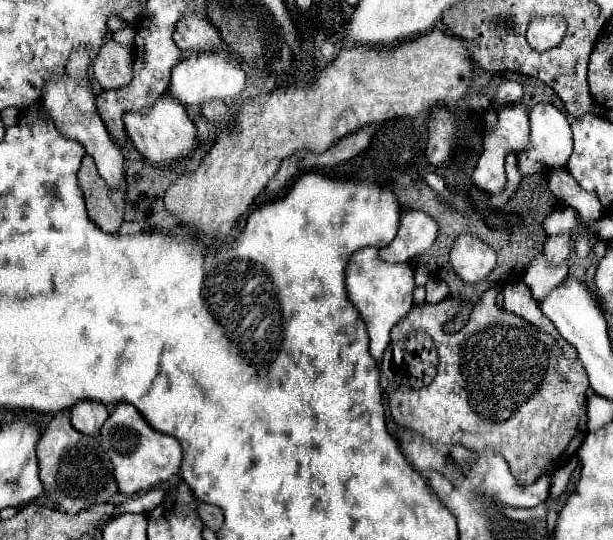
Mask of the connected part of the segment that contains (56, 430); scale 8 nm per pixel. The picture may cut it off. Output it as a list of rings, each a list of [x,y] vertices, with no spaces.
[[[60,412],[52,418],[52,422],[42,432],[38,446],[38,468],[40,468],[40,482],[44,486],[46,498],[66,514],[76,514],[86,510],[98,502],[108,502],[112,494],[112,476],[114,466],[108,454],[100,448],[100,444],[86,434],[80,434],[72,428],[70,416]]]

